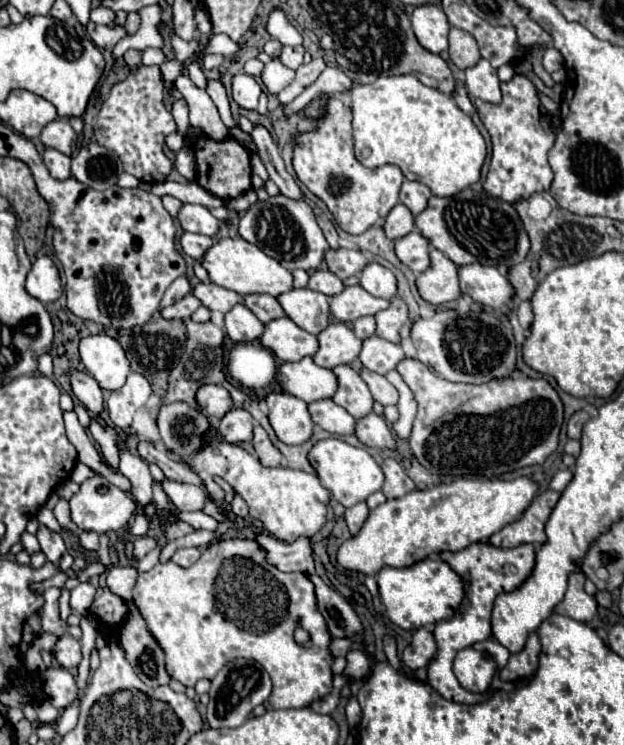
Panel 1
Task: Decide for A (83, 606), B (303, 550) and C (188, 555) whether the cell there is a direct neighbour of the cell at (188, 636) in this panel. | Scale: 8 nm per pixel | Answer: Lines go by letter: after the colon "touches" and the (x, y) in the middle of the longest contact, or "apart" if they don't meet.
A: apart
B: touches (275, 565)
C: touches (191, 565)

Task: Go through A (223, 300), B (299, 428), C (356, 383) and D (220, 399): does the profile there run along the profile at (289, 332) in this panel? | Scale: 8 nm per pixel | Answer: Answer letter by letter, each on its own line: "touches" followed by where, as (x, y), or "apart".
A: apart
B: apart
C: apart
D: apart

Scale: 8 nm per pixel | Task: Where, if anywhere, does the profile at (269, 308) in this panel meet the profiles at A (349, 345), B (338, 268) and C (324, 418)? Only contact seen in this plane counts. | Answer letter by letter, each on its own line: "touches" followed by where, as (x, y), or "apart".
A: apart
B: apart
C: apart

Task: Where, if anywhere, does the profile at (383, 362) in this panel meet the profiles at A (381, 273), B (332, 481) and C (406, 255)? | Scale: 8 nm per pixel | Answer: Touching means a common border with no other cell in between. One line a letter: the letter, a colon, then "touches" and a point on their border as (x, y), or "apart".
A: apart
B: apart
C: apart

